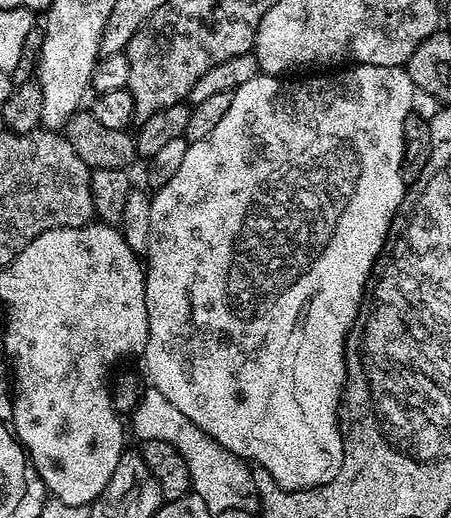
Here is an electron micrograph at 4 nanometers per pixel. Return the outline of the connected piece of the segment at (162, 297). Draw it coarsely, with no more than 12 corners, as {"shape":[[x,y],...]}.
{"shape":[[406,66],[258,74],[150,196],[150,386],[341,469]]}

